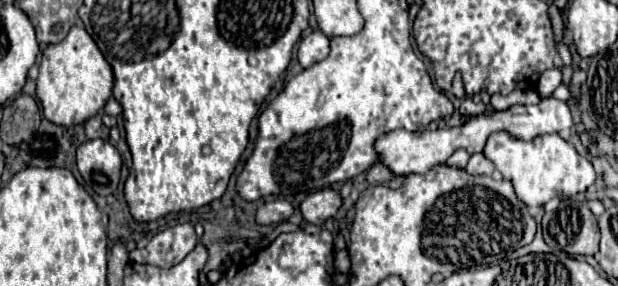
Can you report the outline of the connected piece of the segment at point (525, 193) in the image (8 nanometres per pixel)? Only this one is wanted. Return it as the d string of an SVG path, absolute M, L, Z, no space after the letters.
M500 131L488 137L484 157L490 159L494 167L502 173L502 177L514 185L516 197L528 207L544 205L546 201L558 195L572 197L580 191L586 191L596 179L592 163L586 157L582 157L558 133L538 135L536 139L524 143L520 139L512 139L506 131Z

